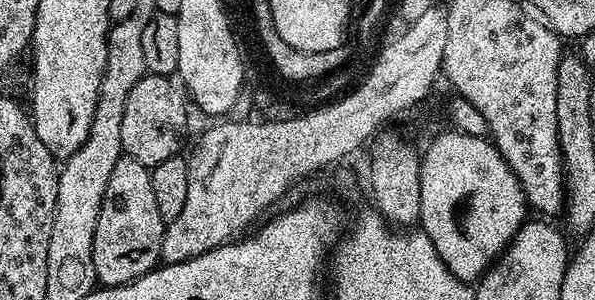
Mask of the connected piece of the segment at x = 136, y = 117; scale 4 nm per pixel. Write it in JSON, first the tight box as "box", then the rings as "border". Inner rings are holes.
{"box":[123,73,187,169],"border":[[[146,73],[131,89],[127,96],[126,109],[123,110],[124,154],[150,169],[158,167],[172,155],[178,154],[182,150],[181,134],[185,131],[185,103],[187,107],[186,96],[172,78]]]}

